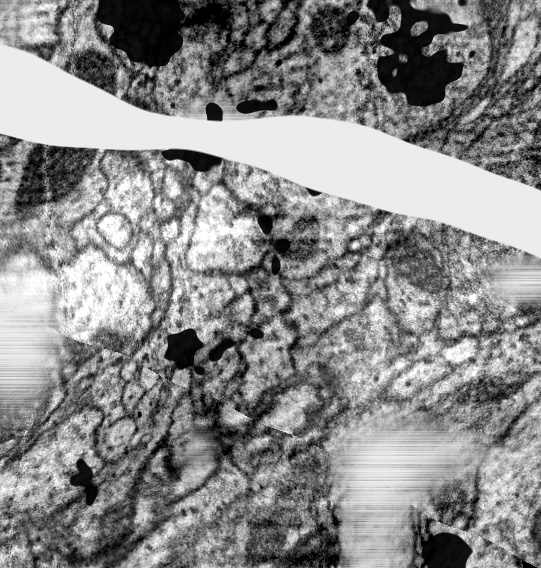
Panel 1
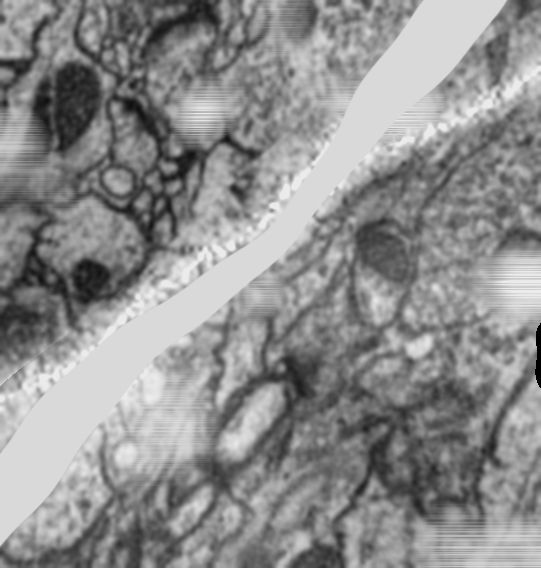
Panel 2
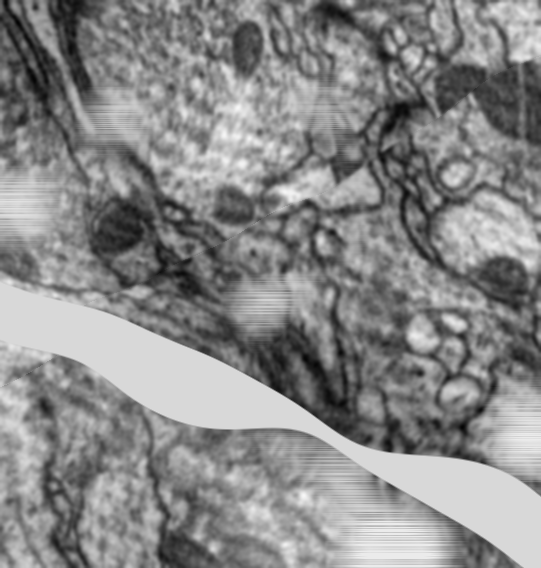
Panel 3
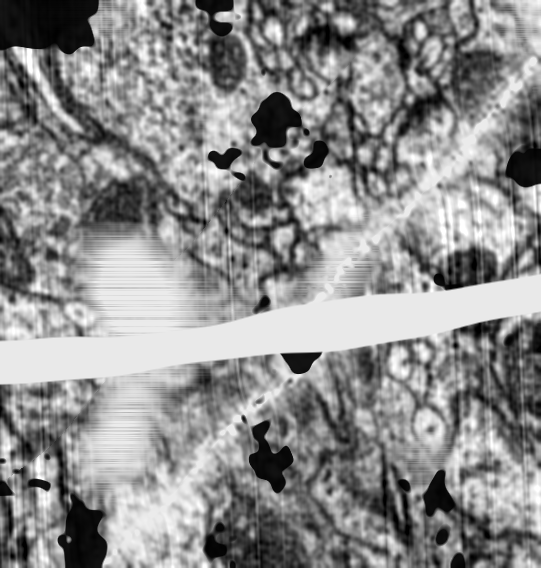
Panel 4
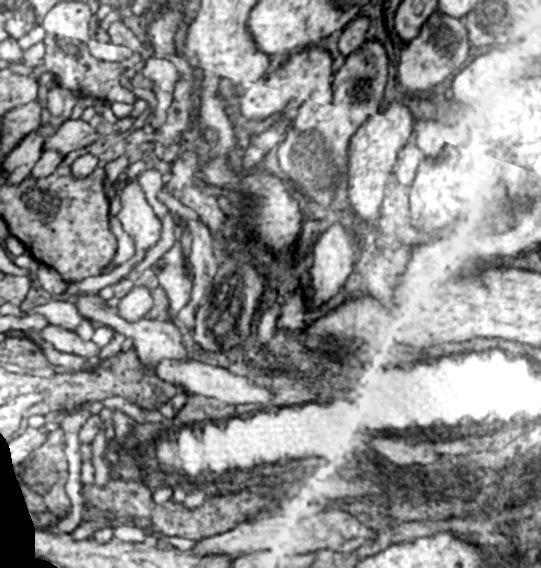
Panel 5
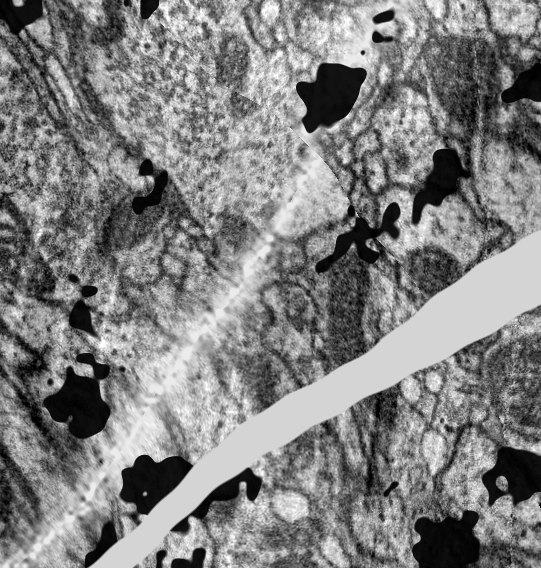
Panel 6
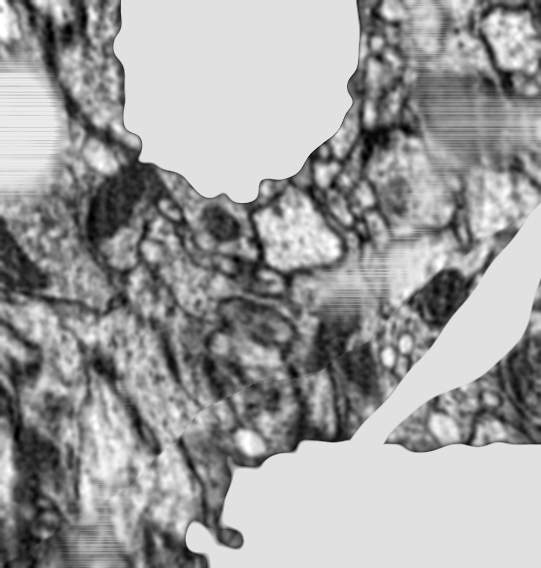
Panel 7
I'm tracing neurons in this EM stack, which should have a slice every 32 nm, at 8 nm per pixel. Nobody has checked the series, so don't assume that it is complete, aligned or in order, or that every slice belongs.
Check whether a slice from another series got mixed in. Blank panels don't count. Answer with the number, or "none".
5

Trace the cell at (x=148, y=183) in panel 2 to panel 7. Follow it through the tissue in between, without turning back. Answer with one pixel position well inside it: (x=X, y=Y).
(x=363, y=196)

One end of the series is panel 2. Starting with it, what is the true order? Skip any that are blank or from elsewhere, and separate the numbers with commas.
2, 1, 3, 4, 6, 7

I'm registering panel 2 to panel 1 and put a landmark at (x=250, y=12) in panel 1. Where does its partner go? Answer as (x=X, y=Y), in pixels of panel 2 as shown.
(x=234, y=6)

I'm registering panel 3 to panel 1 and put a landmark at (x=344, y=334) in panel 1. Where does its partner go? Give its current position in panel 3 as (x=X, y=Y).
(x=239, y=276)

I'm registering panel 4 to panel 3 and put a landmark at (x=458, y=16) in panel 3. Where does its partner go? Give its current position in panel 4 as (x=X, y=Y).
(x=475, y=5)

